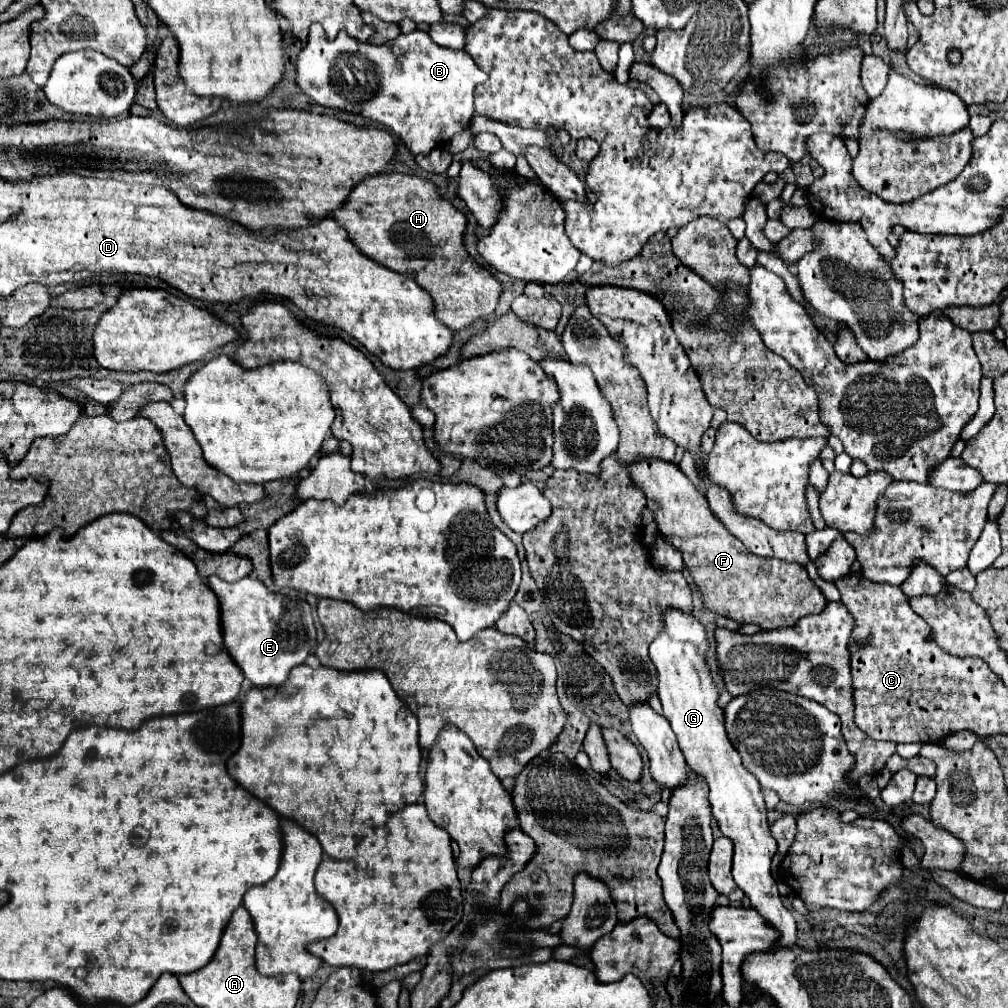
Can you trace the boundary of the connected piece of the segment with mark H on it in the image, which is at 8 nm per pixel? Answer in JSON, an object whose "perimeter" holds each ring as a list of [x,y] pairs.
{"perimeter":[[[397,172],[369,176],[351,190],[345,206],[333,212],[333,220],[347,228],[349,238],[367,258],[411,276],[427,290],[445,326],[463,330],[495,312],[503,286],[491,270],[467,254],[463,244],[467,216],[441,198],[433,182]]]}

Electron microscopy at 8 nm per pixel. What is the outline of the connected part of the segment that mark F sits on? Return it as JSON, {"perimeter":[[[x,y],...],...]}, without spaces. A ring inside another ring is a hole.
{"perimeter":[[[641,460],[627,468],[631,478],[645,490],[647,508],[655,514],[659,532],[683,554],[685,568],[691,572],[707,610],[733,618],[739,624],[757,624],[763,630],[793,626],[803,616],[823,612],[827,600],[809,580],[807,570],[799,564],[769,560],[747,552],[741,540],[713,516],[705,494],[675,464]]]}

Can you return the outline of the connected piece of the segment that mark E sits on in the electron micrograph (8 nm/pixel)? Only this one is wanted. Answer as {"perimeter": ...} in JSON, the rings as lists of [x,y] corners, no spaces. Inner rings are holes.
{"perimeter":[[[211,576],[207,584],[219,600],[225,652],[253,686],[283,684],[291,668],[303,664],[307,654],[317,648],[311,608],[297,592],[281,590],[273,594],[253,576],[237,582],[225,582],[219,576]]]}

